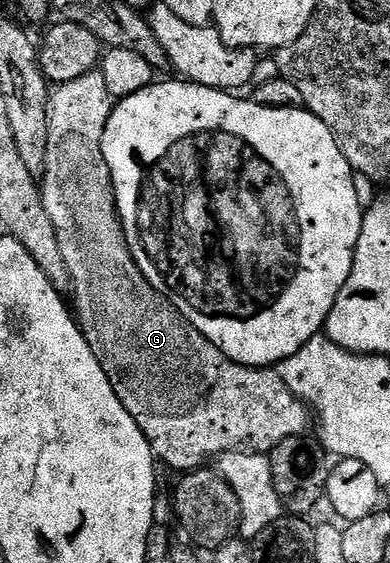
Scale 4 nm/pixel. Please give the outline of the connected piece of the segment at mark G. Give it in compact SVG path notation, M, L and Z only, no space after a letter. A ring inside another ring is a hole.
M96 69L85 73L85 77L77 77L77 81L58 84L51 93L51 108L49 109L49 153L47 154L47 169L41 177L41 188L45 212L49 215L53 226L57 231L57 241L60 242L61 254L65 259L65 265L68 267L70 275L70 286L75 287L74 308L77 310L77 318L83 328L84 335L93 340L98 354L103 360L103 367L107 370L109 381L113 389L119 394L119 400L129 409L133 421L147 434L148 441L154 449L156 456L163 459L178 473L190 473L196 469L202 468L212 459L218 460L227 454L228 451L241 451L250 449L256 453L269 453L281 441L289 437L298 435L306 436L308 434L307 426L312 426L313 415L303 400L298 399L281 381L278 370L264 369L262 367L242 367L240 363L233 362L217 345L213 345L180 313L175 306L141 273L141 269L135 260L135 251L129 245L127 240L127 228L123 225L123 220L119 217L119 206L115 200L115 186L111 170L107 164L107 158L103 152L103 142L105 141L105 129L109 125L111 111L115 108L116 100L112 99L109 93L109 85L105 81L102 70Z

